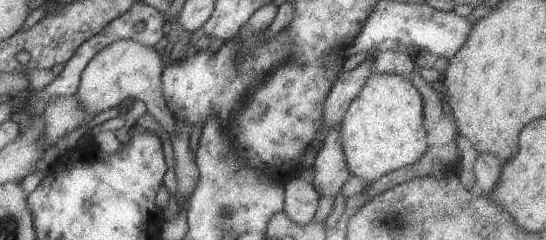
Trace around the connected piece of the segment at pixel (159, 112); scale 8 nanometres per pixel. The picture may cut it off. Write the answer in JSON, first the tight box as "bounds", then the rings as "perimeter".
{"bounds":[76,39,178,136],"perimeter":[[[119,39],[100,50],[83,69],[80,87],[76,99],[80,107],[94,118],[98,113],[113,106],[120,105],[128,98],[141,100],[147,106],[149,113],[159,123],[159,126],[171,136],[178,131],[178,122],[167,108],[162,93],[161,75],[163,72],[162,56],[155,47],[141,44],[133,39]]]}

